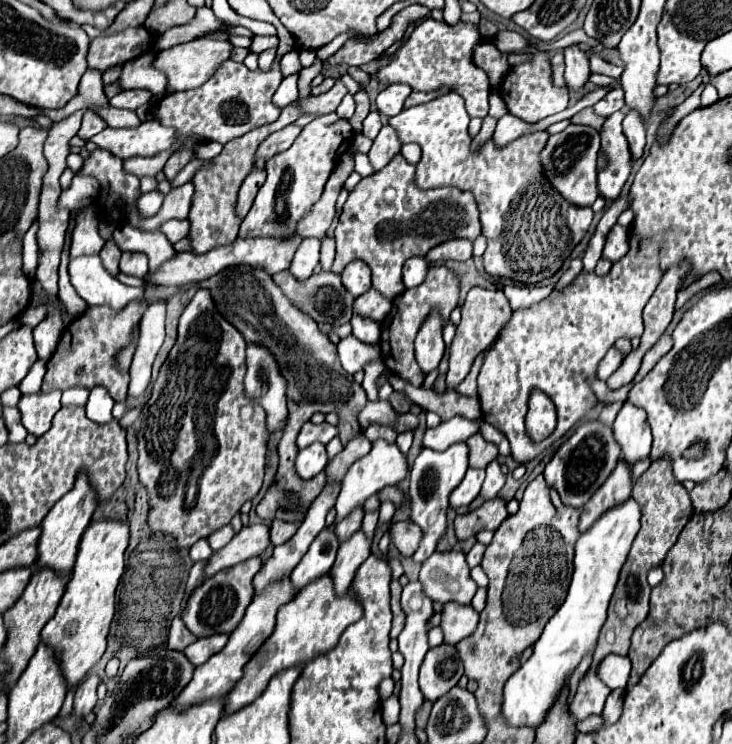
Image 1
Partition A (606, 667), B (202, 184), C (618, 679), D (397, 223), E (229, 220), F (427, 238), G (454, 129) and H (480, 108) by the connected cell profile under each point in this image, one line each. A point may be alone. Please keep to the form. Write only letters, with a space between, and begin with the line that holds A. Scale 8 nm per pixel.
A C
B E
D F
G
H

